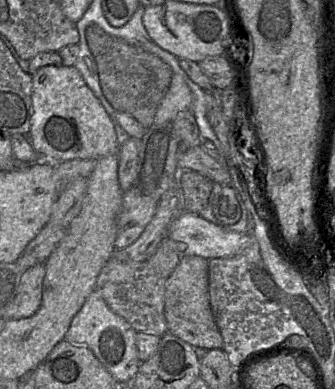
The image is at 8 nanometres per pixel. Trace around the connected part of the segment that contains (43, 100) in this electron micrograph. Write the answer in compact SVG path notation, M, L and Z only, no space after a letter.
M46 65L32 75L29 140L47 162L118 155L115 121L73 66Z

